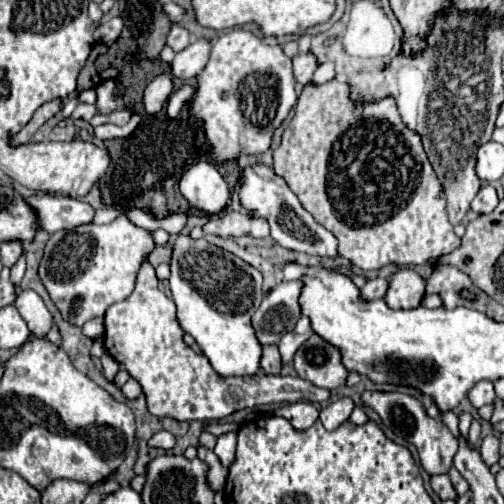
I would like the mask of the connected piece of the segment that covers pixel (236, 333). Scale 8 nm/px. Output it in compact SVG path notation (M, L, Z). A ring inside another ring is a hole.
M179 234L173 246L169 286L181 328L197 340L217 374L251 376L261 372L261 344L251 326L251 316L263 298L261 272L257 268L209 244L205 238L193 240Z

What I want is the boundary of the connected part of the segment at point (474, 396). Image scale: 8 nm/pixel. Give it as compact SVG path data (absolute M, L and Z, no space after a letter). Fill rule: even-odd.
M481 380L477 382L471 390L469 390L469 400L475 408L481 408L485 404L493 404L495 402L495 390L493 390L493 382L491 380Z

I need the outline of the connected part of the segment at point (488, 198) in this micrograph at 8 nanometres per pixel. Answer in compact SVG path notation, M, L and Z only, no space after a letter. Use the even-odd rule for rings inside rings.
M491 186L481 188L471 202L471 210L477 214L489 214L489 212L493 212L495 206L497 206L497 194L495 194L495 188L491 188Z

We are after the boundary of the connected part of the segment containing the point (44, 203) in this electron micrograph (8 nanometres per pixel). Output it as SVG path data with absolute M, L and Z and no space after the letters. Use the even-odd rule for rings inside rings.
M29 196L27 198L33 208L37 208L37 216L41 216L41 228L49 234L59 230L73 230L81 224L89 224L95 218L95 208L89 202L63 198L63 196Z

